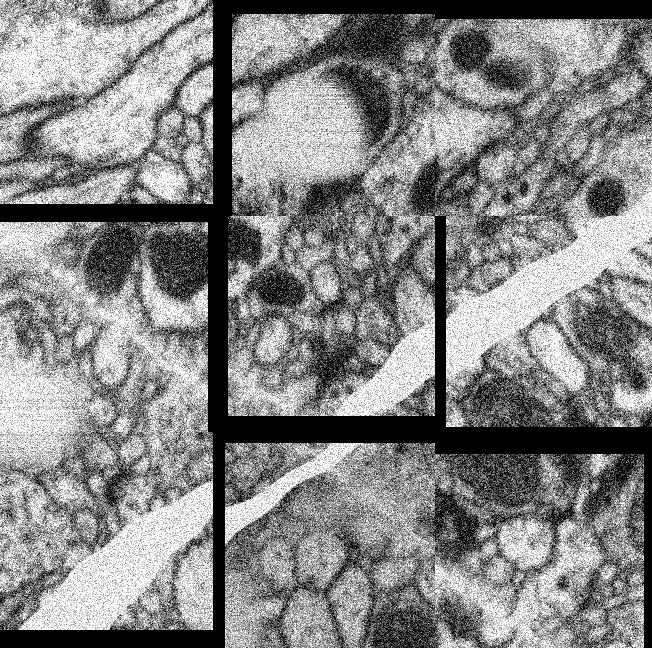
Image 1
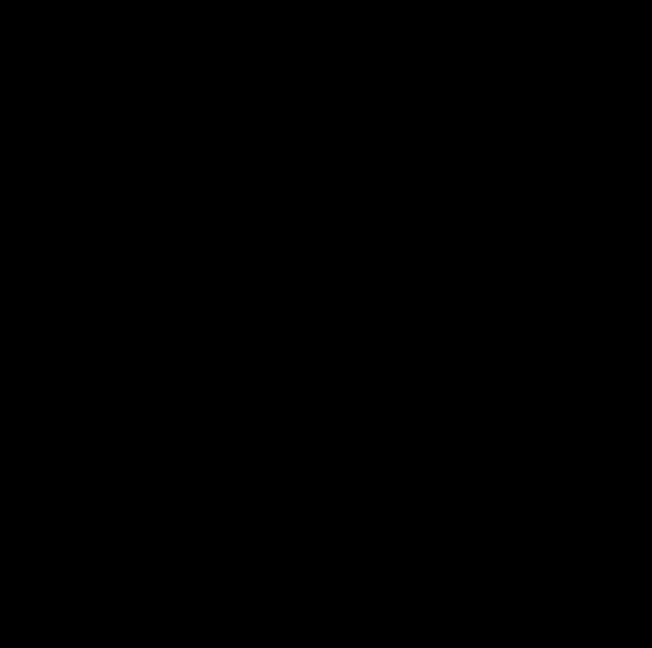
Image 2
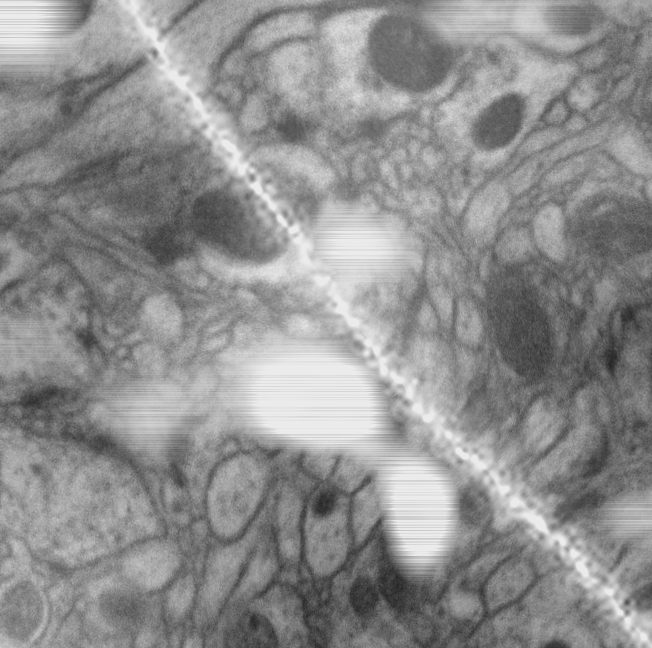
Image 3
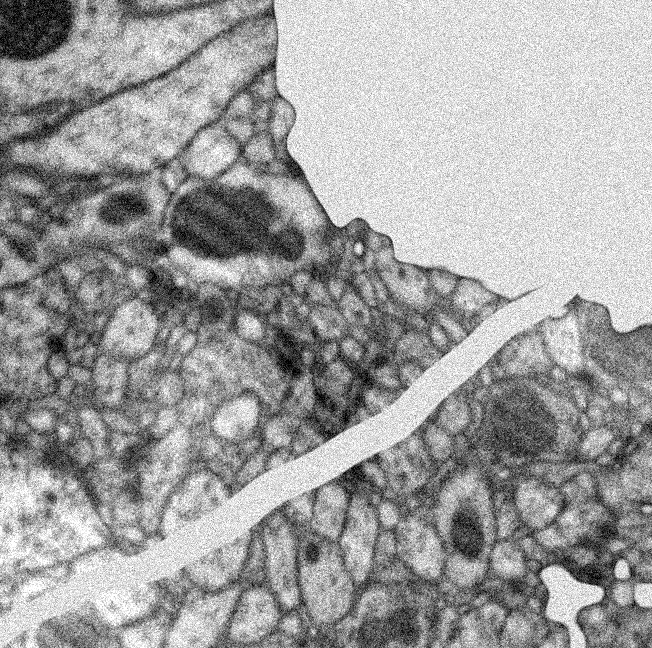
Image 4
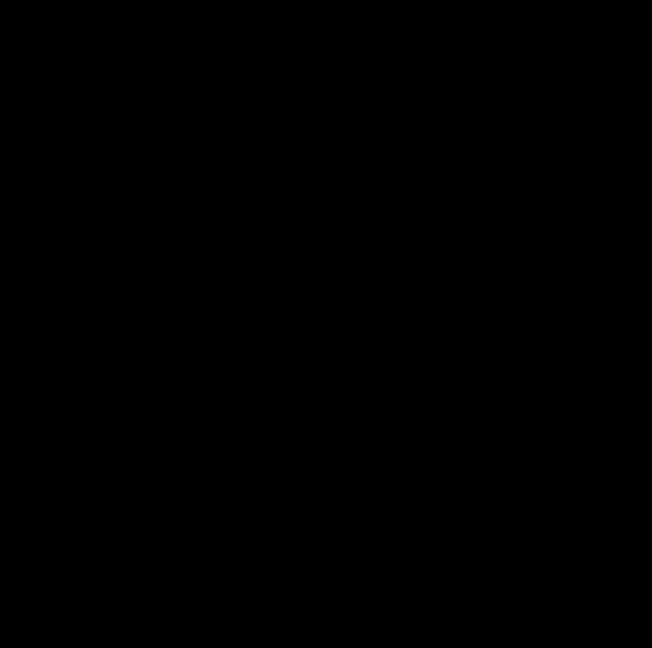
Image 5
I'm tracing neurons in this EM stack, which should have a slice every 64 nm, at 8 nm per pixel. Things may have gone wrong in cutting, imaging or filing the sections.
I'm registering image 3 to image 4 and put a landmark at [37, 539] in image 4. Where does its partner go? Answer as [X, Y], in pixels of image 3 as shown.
[98, 531]

